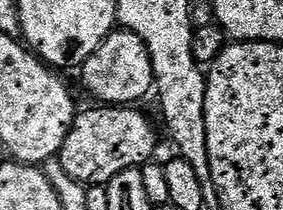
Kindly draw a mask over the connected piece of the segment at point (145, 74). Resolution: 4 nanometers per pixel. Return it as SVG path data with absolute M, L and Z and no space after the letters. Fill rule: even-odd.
M124 30L113 31L99 46L99 50L95 50L95 54L91 54L91 58L81 65L79 75L86 90L97 99L94 101L105 106L136 105L136 100L143 99L155 88L151 58L143 38Z

